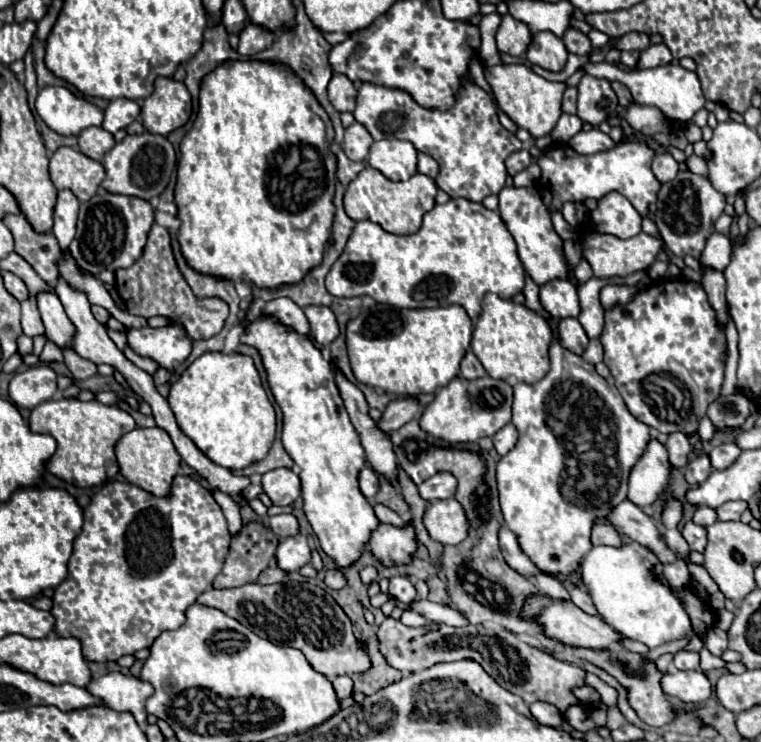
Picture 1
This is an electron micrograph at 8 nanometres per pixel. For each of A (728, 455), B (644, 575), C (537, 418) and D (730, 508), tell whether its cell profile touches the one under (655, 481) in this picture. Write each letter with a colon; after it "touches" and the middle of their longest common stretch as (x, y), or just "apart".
A: apart
B: apart
C: touches (633, 466)
D: apart

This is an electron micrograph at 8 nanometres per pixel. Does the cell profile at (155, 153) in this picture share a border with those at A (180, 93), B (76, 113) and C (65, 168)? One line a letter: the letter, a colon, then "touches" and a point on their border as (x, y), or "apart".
A: touches (156, 133)
B: apart
C: touches (104, 173)

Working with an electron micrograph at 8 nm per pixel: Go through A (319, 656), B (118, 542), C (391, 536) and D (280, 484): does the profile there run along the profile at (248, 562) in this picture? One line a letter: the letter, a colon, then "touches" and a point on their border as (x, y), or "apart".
A: touches (235, 586)
B: touches (223, 561)
C: apart
D: apart

